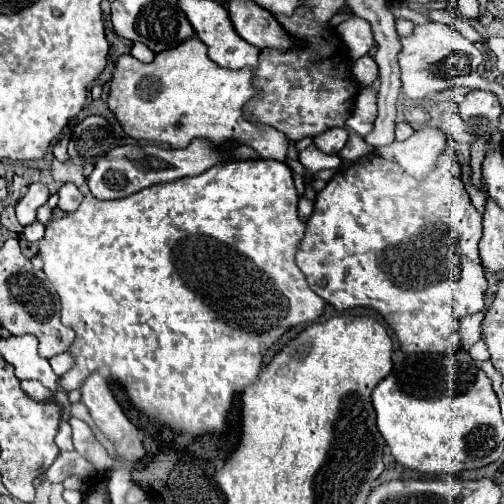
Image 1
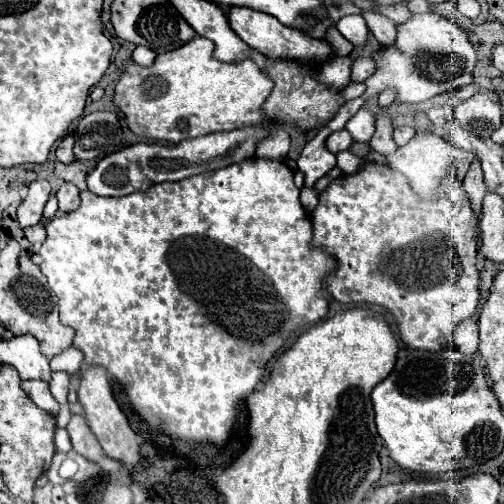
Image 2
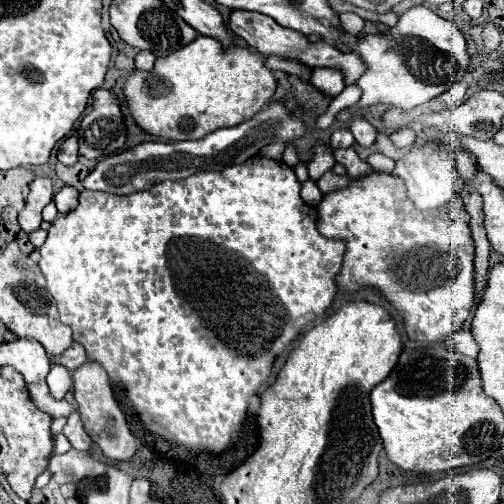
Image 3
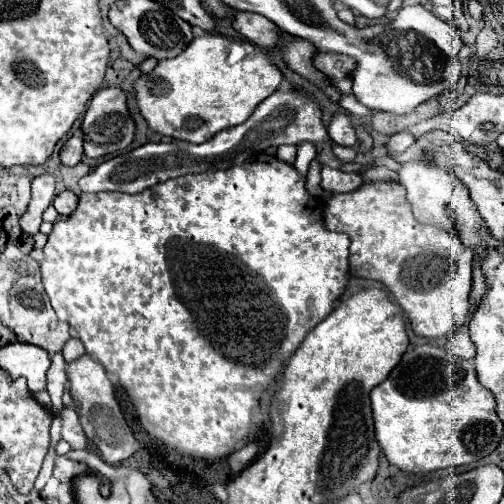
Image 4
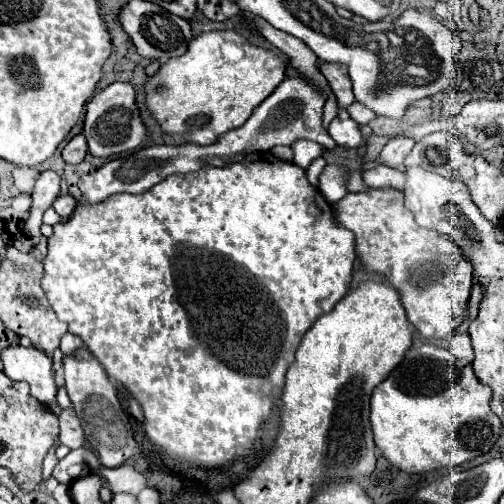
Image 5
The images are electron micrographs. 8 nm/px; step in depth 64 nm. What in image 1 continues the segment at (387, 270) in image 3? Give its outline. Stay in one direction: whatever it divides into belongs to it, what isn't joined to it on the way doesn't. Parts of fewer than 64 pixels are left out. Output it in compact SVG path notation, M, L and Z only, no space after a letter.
M446 150L440 158L436 168L424 178L424 180L416 180L414 176L410 176L406 170L400 168L400 164L382 158L376 152L370 152L362 158L358 158L352 166L338 170L332 180L326 184L326 188L322 192L318 192L316 202L314 202L314 212L310 216L310 220L306 222L306 234L298 244L296 250L296 264L302 270L302 274L306 276L310 288L328 304L332 304L336 310L346 310L346 308L372 308L376 312L380 312L386 320L386 324L396 332L400 350L404 354L422 354L422 352L438 352L438 354L454 354L456 350L460 350L460 336L458 336L458 322L462 316L468 314L476 314L484 308L484 292L486 292L486 278L484 278L484 270L480 264L480 256L478 256L478 242L482 236L482 216L476 212L476 208L470 202L468 192L464 190L462 178L460 178L460 164L456 160L456 154L452 150Z

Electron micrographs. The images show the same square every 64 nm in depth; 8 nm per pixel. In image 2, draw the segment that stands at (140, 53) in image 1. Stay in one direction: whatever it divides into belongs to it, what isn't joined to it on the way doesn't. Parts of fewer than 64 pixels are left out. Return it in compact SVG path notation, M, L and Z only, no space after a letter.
M136 46L136 50L132 52L132 60L140 66L150 66L154 62L154 58L156 58L156 52L152 52L146 46Z

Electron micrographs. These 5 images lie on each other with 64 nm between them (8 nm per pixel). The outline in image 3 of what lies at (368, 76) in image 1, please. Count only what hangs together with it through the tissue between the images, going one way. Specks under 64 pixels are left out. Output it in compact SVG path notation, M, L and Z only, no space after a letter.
M232 10L230 14L230 20L228 20L228 26L230 30L240 36L242 40L248 42L248 46L256 52L260 52L262 56L280 56L280 58L288 58L288 60L298 60L310 68L320 68L320 66L328 66L328 68L340 68L346 76L346 84L354 84L364 72L366 72L366 66L364 66L364 60L352 52L348 54L342 54L338 52L332 44L324 42L324 40L318 40L318 42L310 42L306 36L302 36L300 32L296 30L290 30L290 28L284 28L280 24L276 24L276 20L264 16L264 14L258 14L258 12L244 12L244 10Z

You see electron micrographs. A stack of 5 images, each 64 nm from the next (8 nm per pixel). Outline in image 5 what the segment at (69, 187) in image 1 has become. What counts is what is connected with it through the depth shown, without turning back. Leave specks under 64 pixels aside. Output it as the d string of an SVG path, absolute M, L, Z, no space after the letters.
M70 194L60 196L60 198L54 202L54 210L56 210L62 218L68 218L68 216L74 212L74 208L76 208L76 200L74 200Z

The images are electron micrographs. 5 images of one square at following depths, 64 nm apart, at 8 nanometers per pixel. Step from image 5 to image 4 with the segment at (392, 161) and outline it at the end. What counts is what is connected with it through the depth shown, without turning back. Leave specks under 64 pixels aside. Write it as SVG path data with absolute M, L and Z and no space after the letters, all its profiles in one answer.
M396 132L396 134L392 134L392 136L388 138L386 148L392 150L392 152L404 152L406 148L410 148L410 146L414 144L414 140L416 140L416 138L414 138L410 132Z

